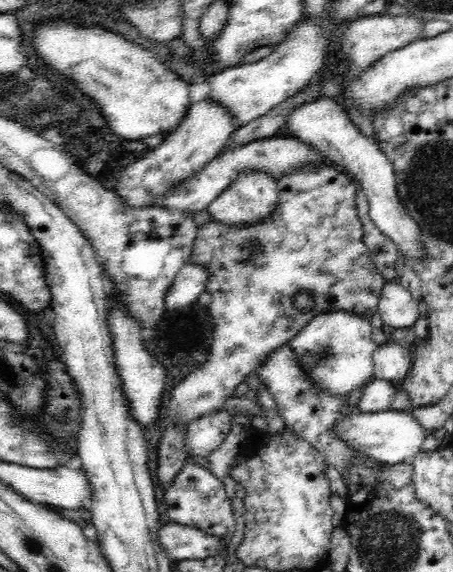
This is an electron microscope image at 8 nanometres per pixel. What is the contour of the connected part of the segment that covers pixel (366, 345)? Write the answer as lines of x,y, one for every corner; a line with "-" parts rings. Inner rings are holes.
329,310
301,326
289,343
313,387
325,388
333,395
348,396
355,387
370,383
374,375
373,355
378,344
371,337
373,330
369,319
358,313

